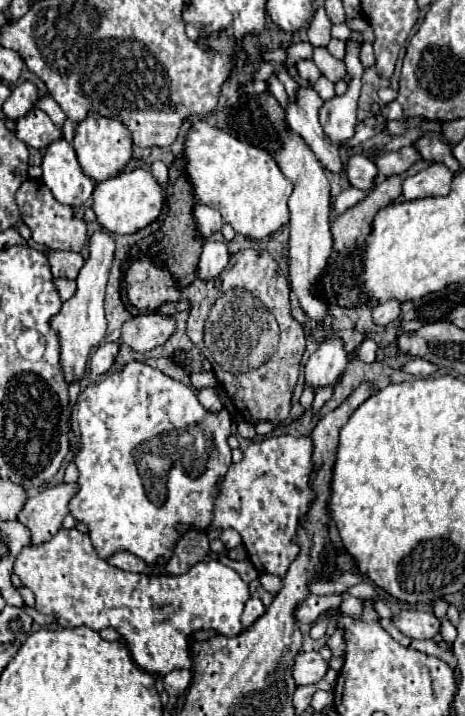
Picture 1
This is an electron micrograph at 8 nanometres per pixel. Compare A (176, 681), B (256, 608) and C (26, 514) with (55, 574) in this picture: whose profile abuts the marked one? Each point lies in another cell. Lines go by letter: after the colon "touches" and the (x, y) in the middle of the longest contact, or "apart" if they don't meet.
A: touches (176, 669)
B: touches (242, 613)
C: touches (47, 540)

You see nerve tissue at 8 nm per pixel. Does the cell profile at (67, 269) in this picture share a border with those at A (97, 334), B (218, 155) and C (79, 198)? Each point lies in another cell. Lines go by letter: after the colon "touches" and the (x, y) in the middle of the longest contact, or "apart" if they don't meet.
A: touches (79, 269)
B: apart
C: apart

